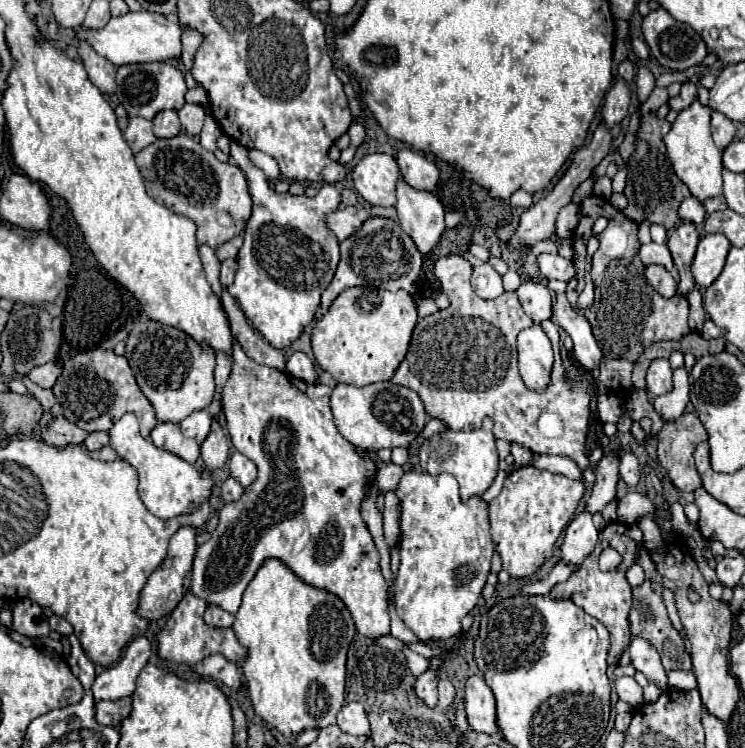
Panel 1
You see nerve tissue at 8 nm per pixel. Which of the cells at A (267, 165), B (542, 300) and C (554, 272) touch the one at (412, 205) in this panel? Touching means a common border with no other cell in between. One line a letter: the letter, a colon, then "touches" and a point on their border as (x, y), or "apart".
A: apart
B: apart
C: apart

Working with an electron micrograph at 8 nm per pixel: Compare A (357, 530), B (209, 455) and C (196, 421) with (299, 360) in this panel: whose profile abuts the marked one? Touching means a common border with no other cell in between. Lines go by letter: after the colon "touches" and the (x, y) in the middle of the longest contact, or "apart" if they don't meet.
A: touches (298, 378)
B: apart
C: apart

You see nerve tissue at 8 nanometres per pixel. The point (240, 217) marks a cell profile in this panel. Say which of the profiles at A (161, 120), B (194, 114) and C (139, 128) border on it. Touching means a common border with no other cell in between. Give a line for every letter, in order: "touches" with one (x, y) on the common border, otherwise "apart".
A: touches (169, 137)
B: touches (188, 134)
C: touches (145, 146)

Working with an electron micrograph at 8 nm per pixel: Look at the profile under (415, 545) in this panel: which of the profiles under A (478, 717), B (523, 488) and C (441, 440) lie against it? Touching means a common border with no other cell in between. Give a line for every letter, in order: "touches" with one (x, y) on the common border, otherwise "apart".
A: apart
B: touches (490, 528)
C: touches (457, 482)

